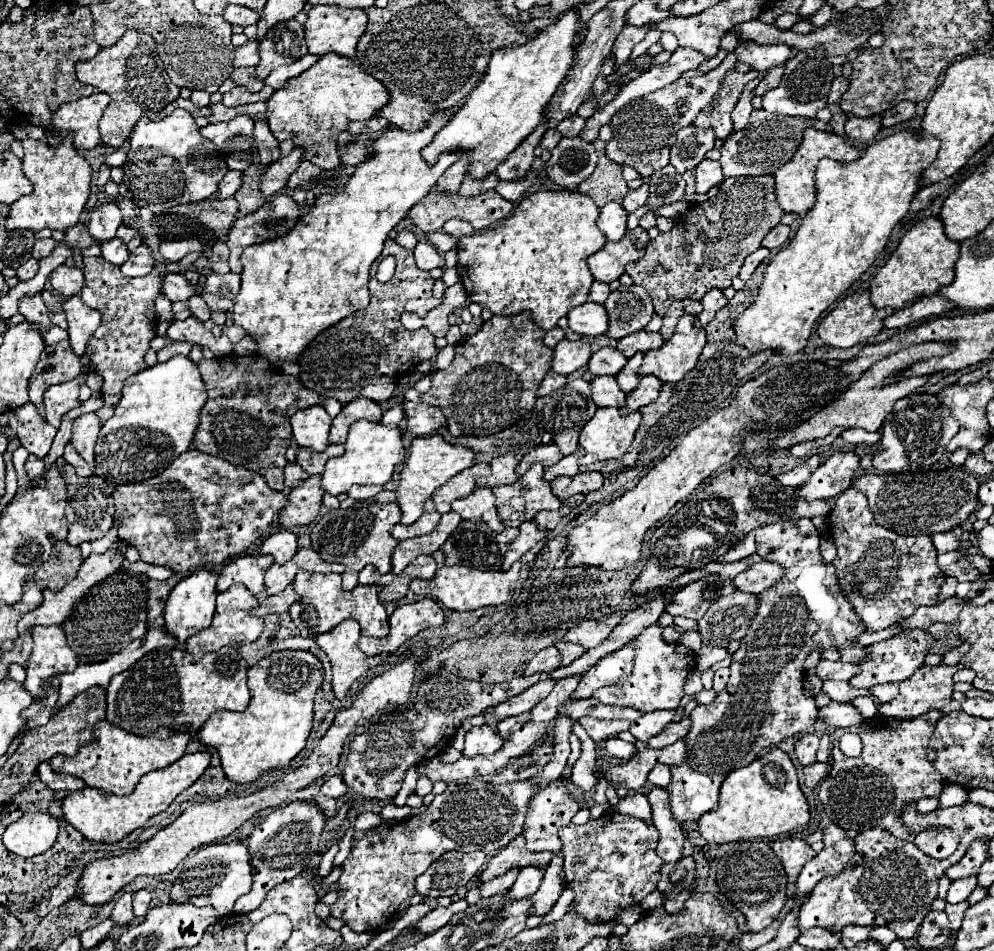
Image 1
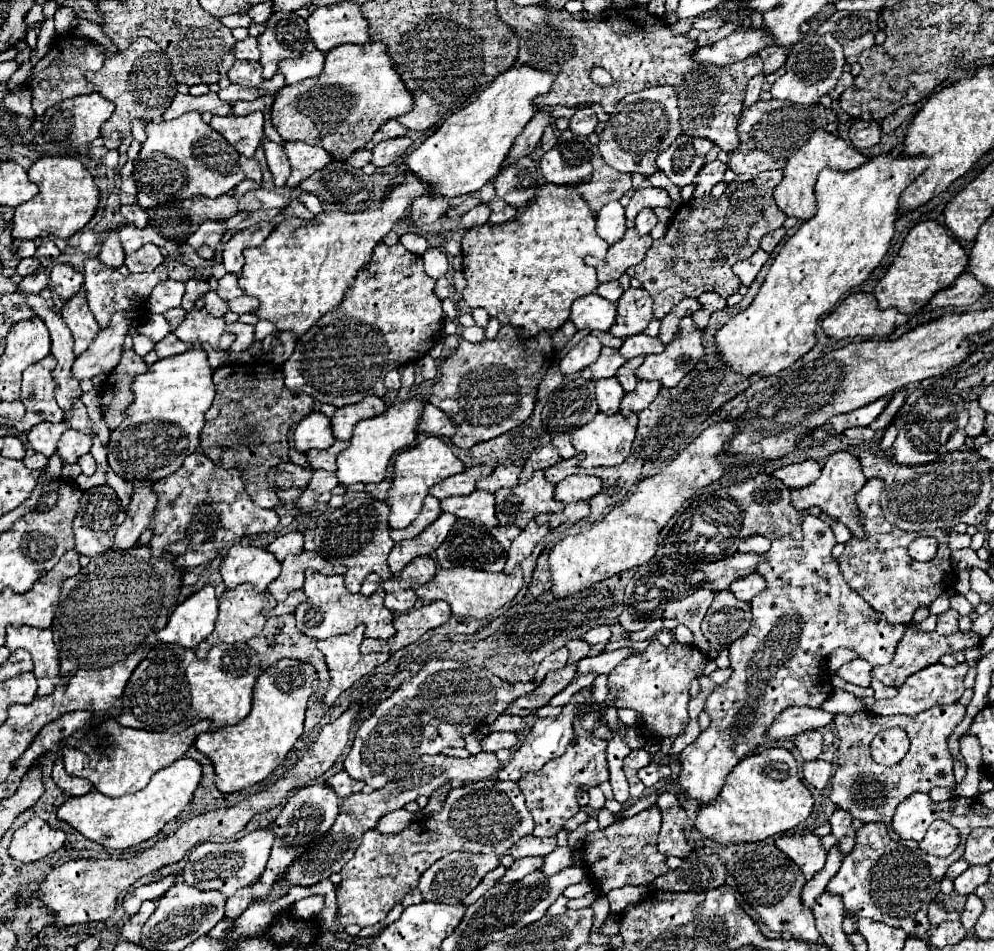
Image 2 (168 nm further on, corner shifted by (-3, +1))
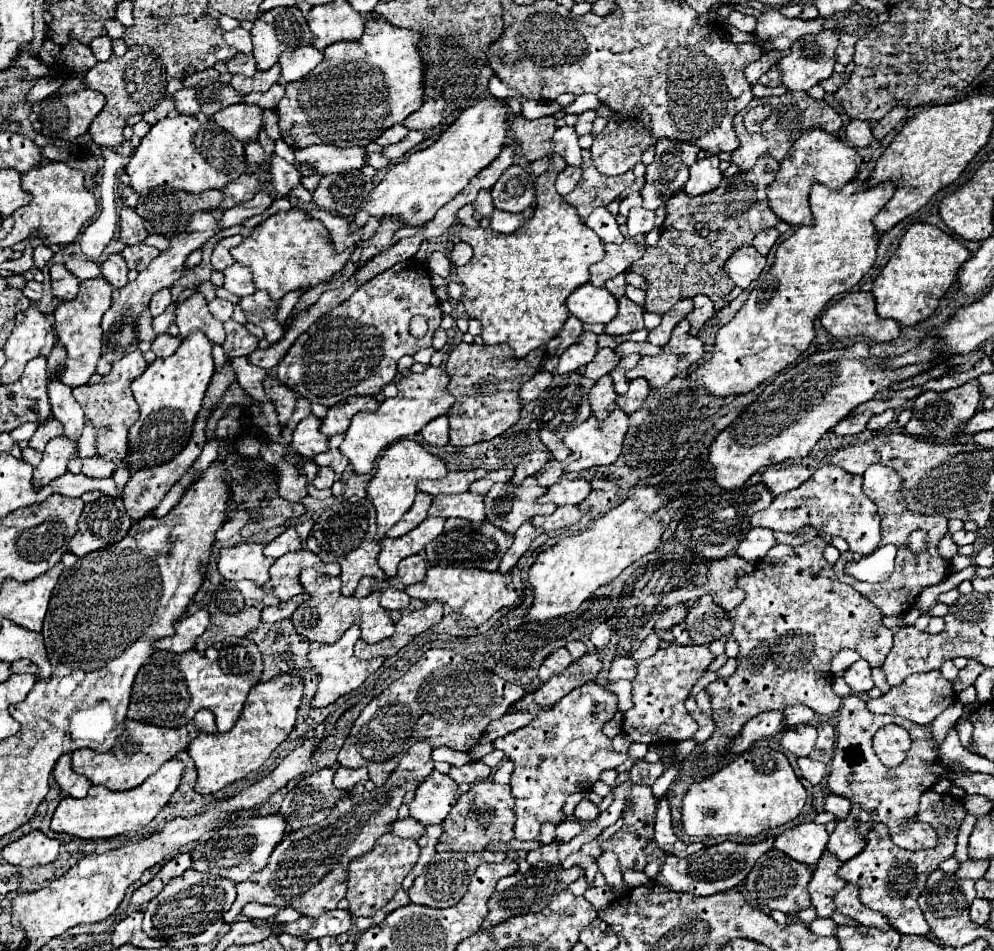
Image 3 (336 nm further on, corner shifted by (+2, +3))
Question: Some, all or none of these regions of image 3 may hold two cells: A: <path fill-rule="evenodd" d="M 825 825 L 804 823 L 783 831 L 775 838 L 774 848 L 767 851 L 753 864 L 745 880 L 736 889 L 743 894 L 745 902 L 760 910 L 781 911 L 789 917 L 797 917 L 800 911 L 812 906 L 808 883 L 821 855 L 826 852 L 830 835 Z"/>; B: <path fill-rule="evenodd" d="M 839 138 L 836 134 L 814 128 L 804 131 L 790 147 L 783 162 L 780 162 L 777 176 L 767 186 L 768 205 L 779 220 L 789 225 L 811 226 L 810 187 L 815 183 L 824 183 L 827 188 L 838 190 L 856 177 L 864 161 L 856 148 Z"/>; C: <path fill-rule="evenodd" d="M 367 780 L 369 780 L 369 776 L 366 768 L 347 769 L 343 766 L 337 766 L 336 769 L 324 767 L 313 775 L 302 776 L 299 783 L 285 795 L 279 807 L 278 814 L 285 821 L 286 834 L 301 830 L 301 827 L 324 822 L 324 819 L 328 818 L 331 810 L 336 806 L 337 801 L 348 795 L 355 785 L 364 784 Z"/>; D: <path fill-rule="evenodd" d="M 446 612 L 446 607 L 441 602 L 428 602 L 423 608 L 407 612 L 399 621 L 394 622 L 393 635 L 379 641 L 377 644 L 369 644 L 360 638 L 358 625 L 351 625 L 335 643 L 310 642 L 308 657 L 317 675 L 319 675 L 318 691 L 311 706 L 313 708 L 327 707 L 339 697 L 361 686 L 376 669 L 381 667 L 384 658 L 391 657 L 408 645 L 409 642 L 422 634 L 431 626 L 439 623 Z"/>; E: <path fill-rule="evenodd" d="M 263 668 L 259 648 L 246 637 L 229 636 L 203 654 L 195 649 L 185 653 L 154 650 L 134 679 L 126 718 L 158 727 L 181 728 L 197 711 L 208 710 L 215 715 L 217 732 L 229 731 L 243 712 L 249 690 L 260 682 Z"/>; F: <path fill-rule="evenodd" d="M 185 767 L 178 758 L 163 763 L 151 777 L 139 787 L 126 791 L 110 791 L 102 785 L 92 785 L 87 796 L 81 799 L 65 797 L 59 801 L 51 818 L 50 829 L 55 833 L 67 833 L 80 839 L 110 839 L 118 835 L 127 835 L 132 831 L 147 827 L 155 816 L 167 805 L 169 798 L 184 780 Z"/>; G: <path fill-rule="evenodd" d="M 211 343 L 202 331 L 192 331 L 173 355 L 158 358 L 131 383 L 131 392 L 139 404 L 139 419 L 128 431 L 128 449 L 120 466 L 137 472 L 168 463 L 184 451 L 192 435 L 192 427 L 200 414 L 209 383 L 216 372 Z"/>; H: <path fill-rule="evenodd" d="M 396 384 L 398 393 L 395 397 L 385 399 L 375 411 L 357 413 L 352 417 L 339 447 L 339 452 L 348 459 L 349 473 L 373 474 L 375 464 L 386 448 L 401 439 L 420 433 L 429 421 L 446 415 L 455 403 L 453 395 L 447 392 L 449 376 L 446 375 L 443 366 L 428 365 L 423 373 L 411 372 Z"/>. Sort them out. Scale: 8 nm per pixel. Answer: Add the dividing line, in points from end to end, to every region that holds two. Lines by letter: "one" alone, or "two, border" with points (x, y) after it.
A: two, border (774, 848), (794, 858), (813, 868)
B: one
C: two, border (335, 769), (332, 782), (348, 792)
D: two, border (359, 637), (353, 645), (353, 653), (358, 658), (383, 658)
E: one
F: one
G: one
H: one

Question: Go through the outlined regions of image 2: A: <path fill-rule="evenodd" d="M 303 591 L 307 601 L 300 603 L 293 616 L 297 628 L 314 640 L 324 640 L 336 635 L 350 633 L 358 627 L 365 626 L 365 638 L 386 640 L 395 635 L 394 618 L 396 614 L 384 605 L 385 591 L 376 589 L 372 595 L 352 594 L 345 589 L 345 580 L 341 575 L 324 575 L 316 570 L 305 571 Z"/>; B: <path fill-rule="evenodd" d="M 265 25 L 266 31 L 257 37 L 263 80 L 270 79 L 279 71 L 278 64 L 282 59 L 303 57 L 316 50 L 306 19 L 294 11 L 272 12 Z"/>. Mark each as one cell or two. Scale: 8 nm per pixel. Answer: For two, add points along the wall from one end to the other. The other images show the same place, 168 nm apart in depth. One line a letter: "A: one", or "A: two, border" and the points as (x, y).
A: one
B: one

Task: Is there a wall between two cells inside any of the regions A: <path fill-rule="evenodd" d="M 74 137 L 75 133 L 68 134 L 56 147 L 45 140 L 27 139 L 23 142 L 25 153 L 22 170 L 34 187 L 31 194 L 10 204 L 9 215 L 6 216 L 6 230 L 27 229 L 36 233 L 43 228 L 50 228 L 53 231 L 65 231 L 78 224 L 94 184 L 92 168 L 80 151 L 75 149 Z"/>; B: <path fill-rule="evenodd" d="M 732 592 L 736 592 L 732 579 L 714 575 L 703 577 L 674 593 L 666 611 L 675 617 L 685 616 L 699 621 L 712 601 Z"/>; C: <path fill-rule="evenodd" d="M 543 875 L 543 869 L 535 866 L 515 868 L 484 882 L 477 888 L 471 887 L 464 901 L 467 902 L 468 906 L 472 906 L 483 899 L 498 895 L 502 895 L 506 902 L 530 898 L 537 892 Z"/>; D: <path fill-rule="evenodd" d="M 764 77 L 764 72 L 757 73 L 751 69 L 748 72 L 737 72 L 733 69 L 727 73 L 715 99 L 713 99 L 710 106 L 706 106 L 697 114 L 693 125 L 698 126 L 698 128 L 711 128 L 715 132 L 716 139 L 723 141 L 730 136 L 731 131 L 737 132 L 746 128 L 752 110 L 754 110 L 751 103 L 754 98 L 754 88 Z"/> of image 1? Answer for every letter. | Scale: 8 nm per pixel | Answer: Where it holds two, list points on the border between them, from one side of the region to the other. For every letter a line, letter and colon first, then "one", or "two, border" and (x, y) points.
A: one
B: one
C: two, border (519, 869), (514, 882), (501, 894)
D: two, border (759, 73), (754, 80), (750, 81), (742, 89), (731, 110), (731, 130)

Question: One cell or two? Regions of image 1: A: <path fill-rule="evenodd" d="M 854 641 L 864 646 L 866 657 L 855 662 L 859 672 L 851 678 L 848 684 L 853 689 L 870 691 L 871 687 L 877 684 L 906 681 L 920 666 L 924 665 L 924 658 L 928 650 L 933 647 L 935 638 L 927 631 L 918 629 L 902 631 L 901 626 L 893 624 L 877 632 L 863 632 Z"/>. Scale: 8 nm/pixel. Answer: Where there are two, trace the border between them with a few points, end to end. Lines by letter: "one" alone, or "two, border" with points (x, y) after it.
A: two, border (902, 631), (887, 639), (864, 647)

